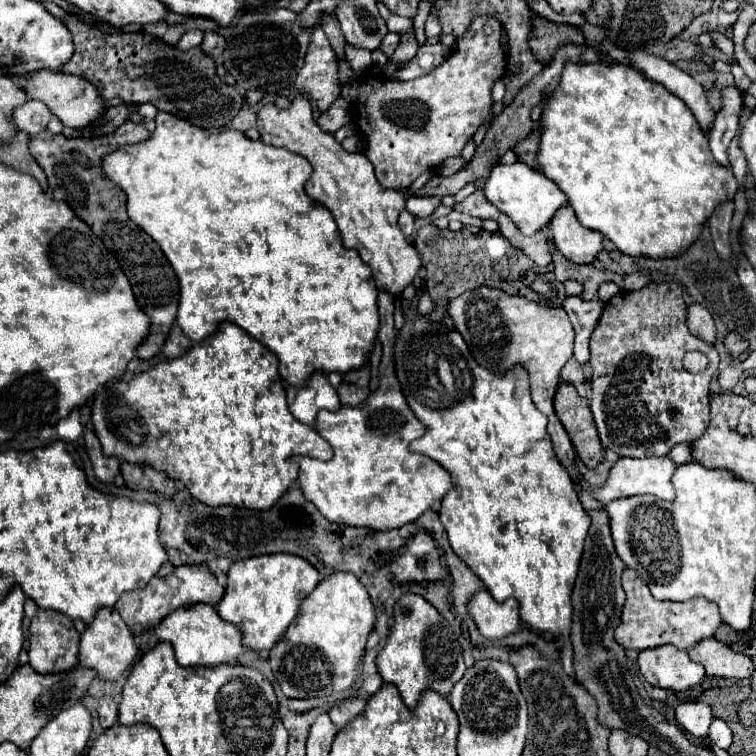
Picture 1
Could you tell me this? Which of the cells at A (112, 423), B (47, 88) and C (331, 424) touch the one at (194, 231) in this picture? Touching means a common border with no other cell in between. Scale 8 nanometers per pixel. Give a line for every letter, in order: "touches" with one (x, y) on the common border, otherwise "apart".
A: touches (254, 338)
B: apart
C: touches (378, 313)

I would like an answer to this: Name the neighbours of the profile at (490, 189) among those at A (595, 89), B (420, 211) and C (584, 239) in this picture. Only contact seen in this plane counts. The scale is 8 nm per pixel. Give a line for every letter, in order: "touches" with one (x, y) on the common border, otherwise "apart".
A: touches (556, 184)
B: apart
C: touches (556, 213)

